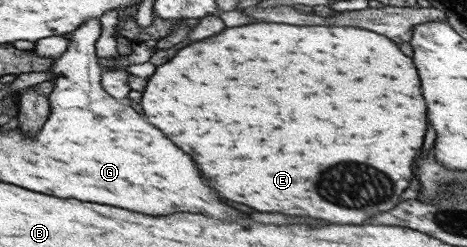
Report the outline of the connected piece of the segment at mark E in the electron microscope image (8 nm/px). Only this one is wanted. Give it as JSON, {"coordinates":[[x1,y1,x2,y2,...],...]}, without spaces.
{"coordinates":[[246,24,236,28,224,28,220,34,198,40,180,48,172,62,164,62,148,78,142,90,140,108,146,120,162,130,182,152,186,152,200,170,200,176,212,184,220,198,244,204,256,212,278,212,284,216,308,216,334,224,366,224,375,213,386,212,400,202,400,194,408,188,412,179,412,160,422,148,426,134,426,110,420,96,416,68,410,58,398,52,388,38,350,26,290,26,290,24]]}

